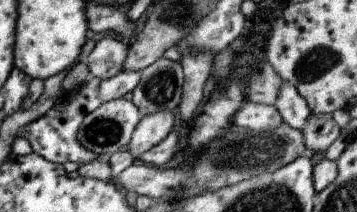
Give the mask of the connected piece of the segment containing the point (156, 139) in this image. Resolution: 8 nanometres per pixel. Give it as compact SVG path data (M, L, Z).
M158 111L143 116L132 131L128 141L128 150L134 161L139 154L158 144L174 126L174 115L171 111Z

